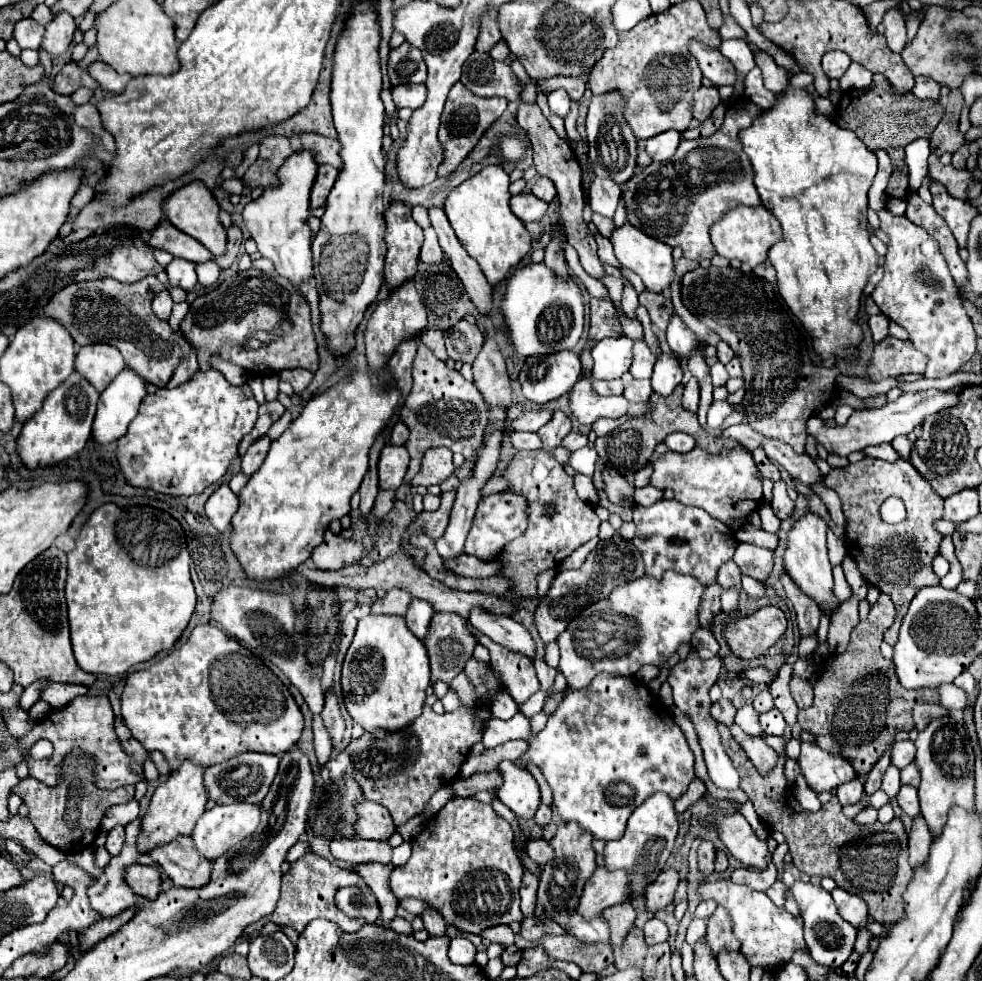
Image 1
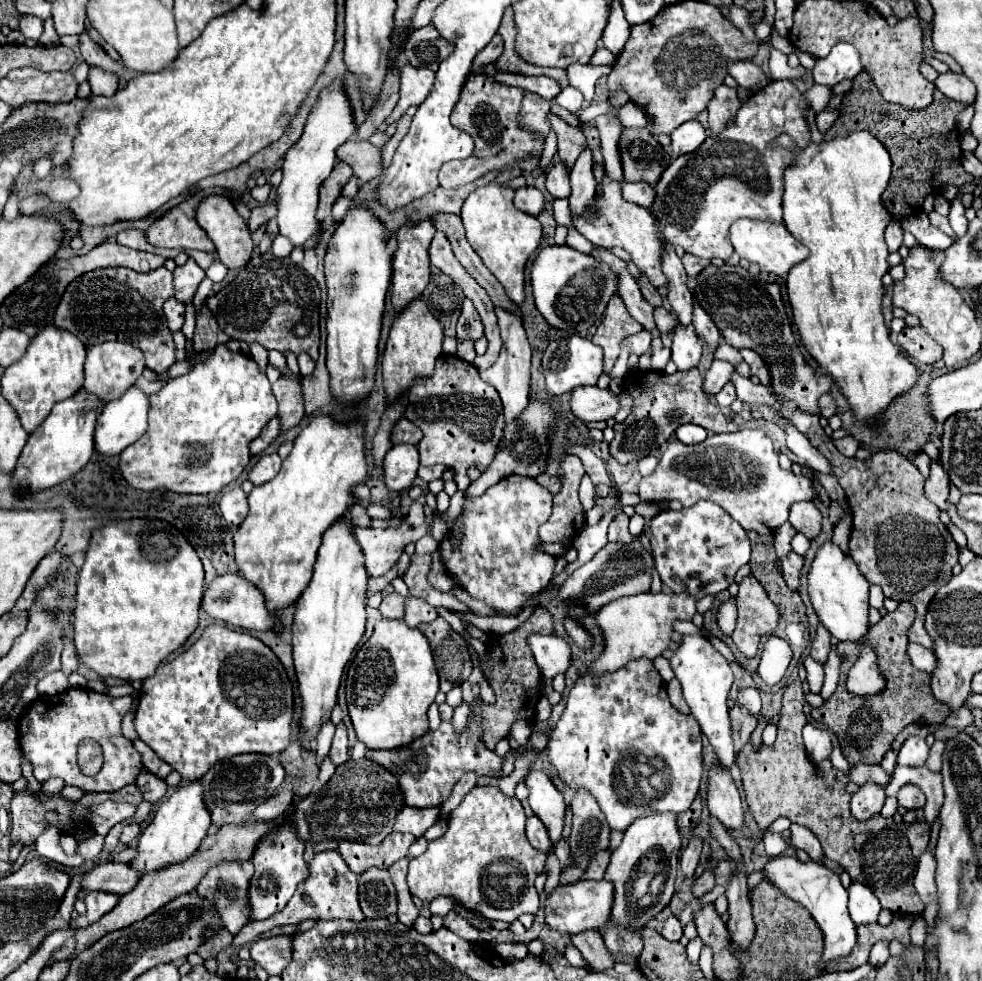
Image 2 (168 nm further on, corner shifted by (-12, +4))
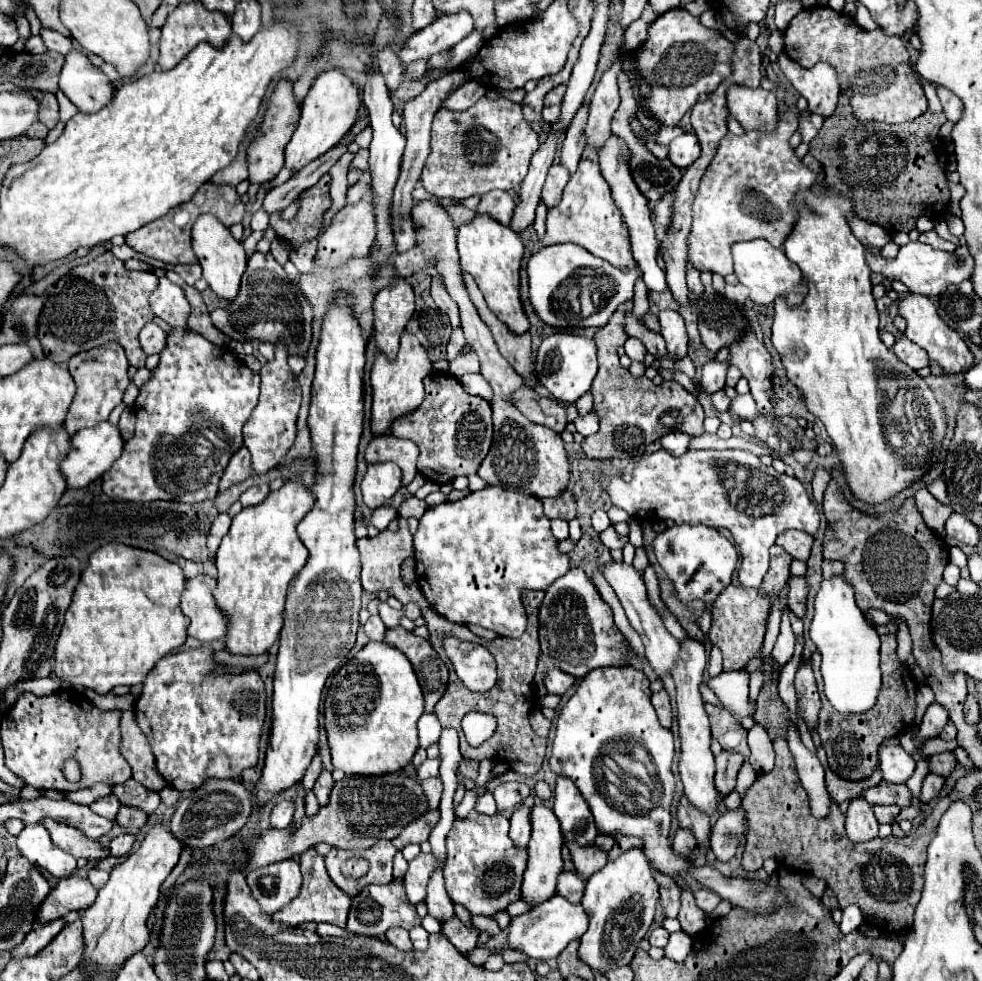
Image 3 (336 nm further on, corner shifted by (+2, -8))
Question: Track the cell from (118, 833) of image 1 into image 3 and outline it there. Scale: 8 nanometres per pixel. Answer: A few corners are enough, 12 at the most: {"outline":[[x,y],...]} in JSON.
{"outline":[[119,834],[111,840],[109,850],[113,856],[127,856],[135,836]]}

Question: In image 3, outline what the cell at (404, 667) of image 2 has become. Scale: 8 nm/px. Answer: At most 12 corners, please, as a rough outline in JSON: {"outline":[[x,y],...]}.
{"outline":[[387,642],[347,660],[327,692],[333,766],[411,762],[423,692]]}

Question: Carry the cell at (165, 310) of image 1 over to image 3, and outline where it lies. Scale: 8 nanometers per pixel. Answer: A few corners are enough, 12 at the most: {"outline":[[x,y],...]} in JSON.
{"outline":[[155,322],[139,334],[145,354],[159,354],[167,334]]}

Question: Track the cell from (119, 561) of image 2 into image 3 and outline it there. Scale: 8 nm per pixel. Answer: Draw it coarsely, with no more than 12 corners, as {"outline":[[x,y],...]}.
{"outline":[[117,542],[89,554],[55,674],[107,694],[187,638],[185,574]]}

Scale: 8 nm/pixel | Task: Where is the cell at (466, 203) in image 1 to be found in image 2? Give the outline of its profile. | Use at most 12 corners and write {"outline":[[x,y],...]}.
{"outline":[[487,184],[463,204],[467,240],[515,304],[541,224]]}

